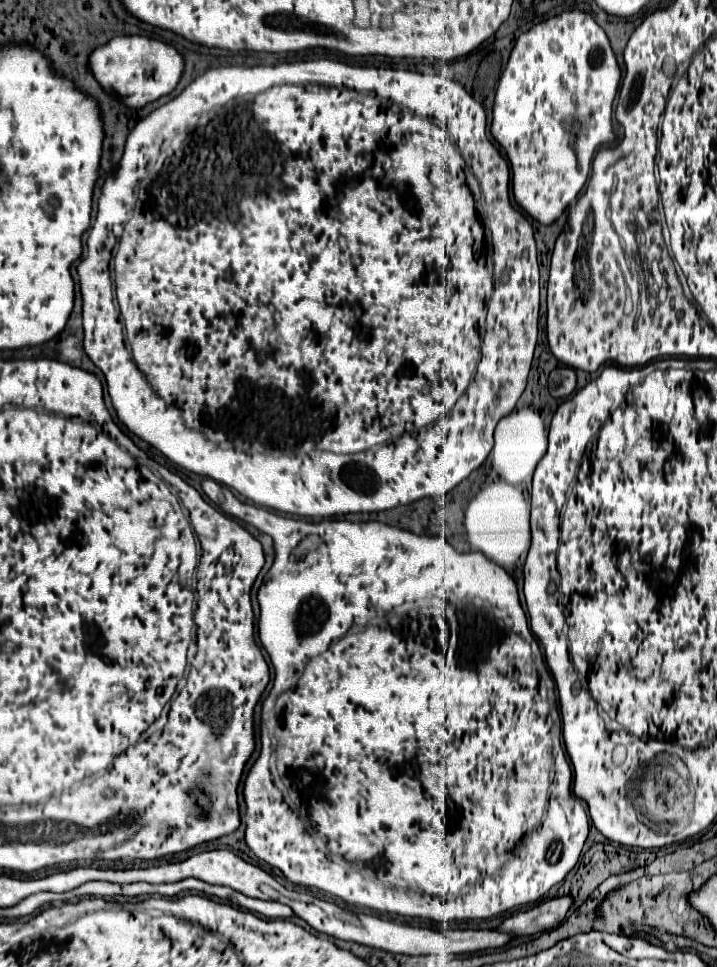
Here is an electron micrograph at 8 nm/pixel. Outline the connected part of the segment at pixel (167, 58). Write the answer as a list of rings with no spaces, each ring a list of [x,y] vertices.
[[[116,36],[110,42],[106,42],[104,46],[98,46],[96,50],[90,52],[88,56],[88,70],[92,72],[92,76],[98,80],[98,84],[106,90],[118,96],[118,100],[122,104],[126,104],[128,108],[142,108],[166,94],[170,94],[176,84],[180,82],[180,76],[184,72],[184,56],[170,44],[154,40],[154,38],[146,38],[146,36]]]

